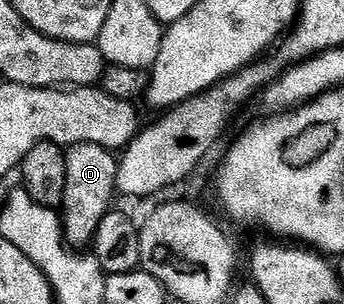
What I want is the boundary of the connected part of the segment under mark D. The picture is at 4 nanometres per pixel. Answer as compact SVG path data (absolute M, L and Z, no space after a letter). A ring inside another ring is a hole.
M71 145L66 149L68 183L64 187L64 199L60 206L62 231L65 244L82 251L93 242L100 227L100 219L111 212L110 205L116 198L118 188L119 158L99 145ZM86 245L86 246L85 246Z

